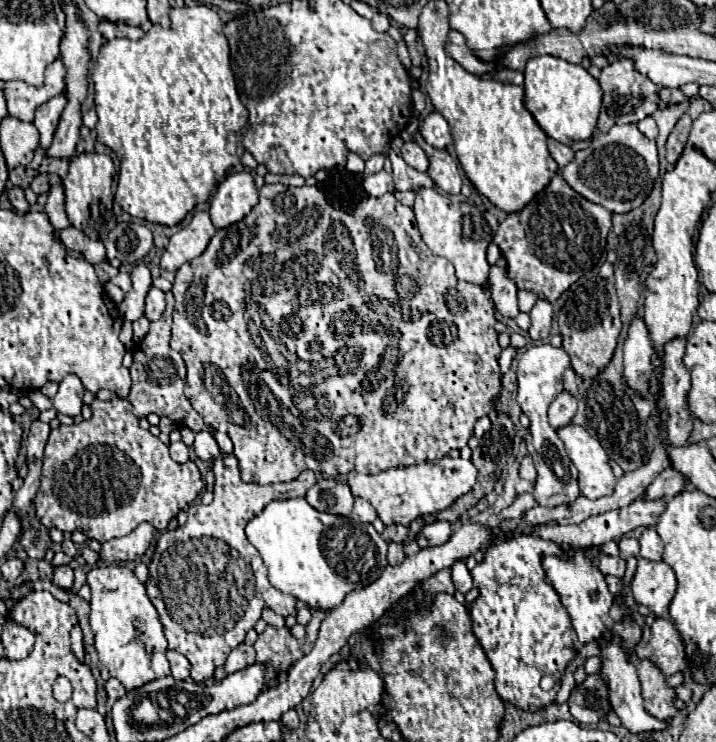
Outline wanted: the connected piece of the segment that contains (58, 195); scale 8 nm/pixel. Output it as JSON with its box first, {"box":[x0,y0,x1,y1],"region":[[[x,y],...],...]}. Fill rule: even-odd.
{"box":[46,186,70,230],"region":[[[52,186],[50,194],[48,194],[48,202],[46,202],[46,214],[50,216],[50,222],[56,230],[64,230],[70,224],[68,214],[66,214],[66,206],[64,206],[64,188],[62,186]]]}

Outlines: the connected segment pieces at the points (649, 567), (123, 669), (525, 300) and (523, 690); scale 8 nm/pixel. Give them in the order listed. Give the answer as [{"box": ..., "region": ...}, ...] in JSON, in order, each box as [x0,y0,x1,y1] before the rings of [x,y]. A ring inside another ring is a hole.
[{"box":[630,558,676,616],"region":[[[638,558],[638,568],[630,582],[630,590],[638,604],[650,608],[654,616],[668,616],[676,588],[674,570],[668,564]]]},{"box":[86,566,170,690],"region":[[[96,566],[86,574],[86,582],[92,590],[90,600],[90,626],[94,630],[94,644],[100,662],[108,668],[112,678],[118,678],[126,690],[136,690],[152,680],[170,676],[170,666],[166,660],[166,638],[162,634],[162,624],[158,620],[158,612],[146,596],[144,584],[134,576],[130,568],[124,566]]]},{"box":[518,290,538,312],"region":[[[520,290],[518,292],[518,306],[520,306],[520,312],[530,312],[532,306],[536,304],[538,300],[538,294],[532,292],[532,290]]]},{"box":[470,536,576,712],"region":[[[518,536],[518,538],[510,538],[500,544],[490,546],[484,554],[484,560],[478,562],[476,568],[472,570],[474,588],[478,588],[478,592],[480,592],[480,596],[470,604],[472,628],[474,628],[474,636],[482,644],[490,664],[496,672],[496,680],[494,680],[496,690],[504,702],[510,702],[512,706],[516,706],[520,710],[530,710],[530,712],[536,712],[536,710],[556,702],[556,694],[560,690],[564,672],[566,672],[568,664],[572,662],[572,658],[576,656],[574,628],[570,624],[570,616],[568,616],[566,608],[560,602],[558,592],[546,578],[546,572],[542,568],[544,556],[558,556],[558,558],[566,560],[566,552],[556,542],[538,540],[532,536]],[[544,676],[554,678],[554,688],[550,688],[548,692],[544,692],[540,688],[540,680]]]}]

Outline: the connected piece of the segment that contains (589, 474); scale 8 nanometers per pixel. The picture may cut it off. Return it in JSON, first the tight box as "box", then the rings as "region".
{"box":[558,424,616,498],"region":[[[568,424],[558,430],[566,454],[578,468],[580,494],[586,498],[602,498],[614,492],[616,476],[608,464],[608,454],[602,444],[582,426]]]}

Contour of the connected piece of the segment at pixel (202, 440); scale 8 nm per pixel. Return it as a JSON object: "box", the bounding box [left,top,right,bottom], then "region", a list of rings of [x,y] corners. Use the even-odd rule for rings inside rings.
{"box":[194,430,222,462],"region":[[[202,430],[202,432],[196,434],[194,452],[196,452],[196,456],[198,456],[200,460],[206,460],[206,462],[208,462],[208,460],[216,460],[216,458],[222,456],[222,452],[220,452],[214,436],[212,436],[208,430]]]}

